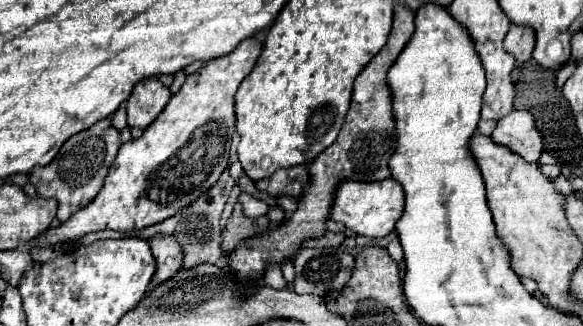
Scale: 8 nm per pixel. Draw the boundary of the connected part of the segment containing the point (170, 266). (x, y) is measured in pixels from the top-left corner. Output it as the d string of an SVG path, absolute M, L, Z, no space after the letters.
M173 237L151 239L149 245L151 245L155 261L157 261L157 271L155 271L155 277L151 283L151 287L155 287L179 271L183 257L181 257L181 247Z

